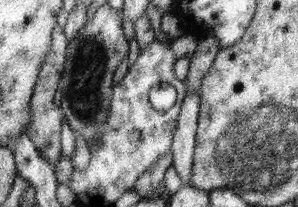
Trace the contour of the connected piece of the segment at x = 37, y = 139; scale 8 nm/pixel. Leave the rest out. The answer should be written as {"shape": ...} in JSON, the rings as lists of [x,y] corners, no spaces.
{"shape":[[[60,25],[55,26],[52,33],[52,42],[50,52],[46,55],[40,72],[34,85],[32,99],[30,99],[30,125],[26,129],[28,137],[32,138],[32,143],[36,146],[36,150],[42,151],[42,157],[46,161],[50,161],[50,167],[55,168],[58,161],[62,158],[60,154],[60,130],[62,130],[62,112],[60,108],[54,104],[54,96],[58,90],[58,84],[61,83],[64,65],[67,59],[66,51],[69,41],[65,37],[64,31]]]}

